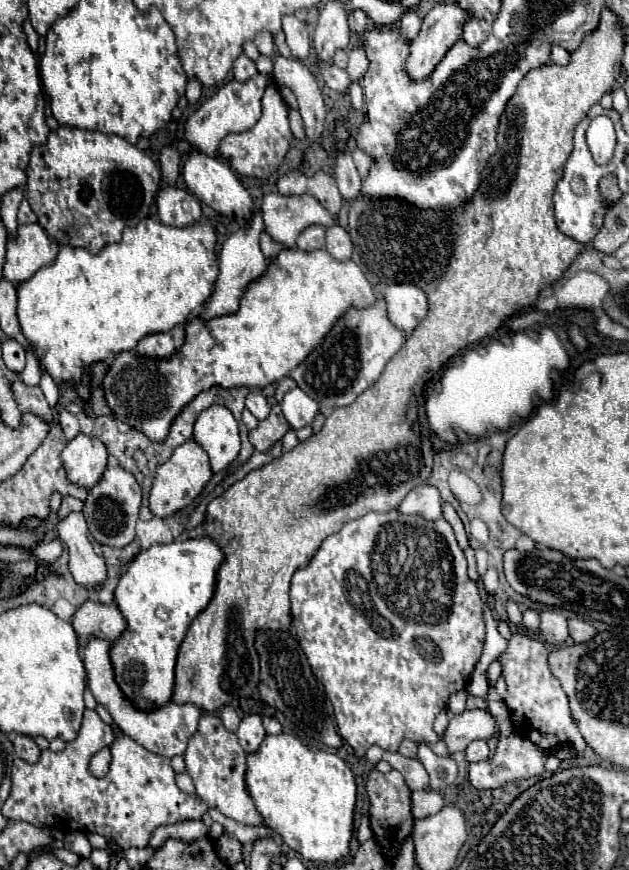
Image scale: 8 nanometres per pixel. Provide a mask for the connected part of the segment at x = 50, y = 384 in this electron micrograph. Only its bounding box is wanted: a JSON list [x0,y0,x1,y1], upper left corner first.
[40,372,60,425]

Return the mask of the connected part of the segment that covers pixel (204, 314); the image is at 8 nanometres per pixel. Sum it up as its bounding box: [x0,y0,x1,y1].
[196,212,268,320]

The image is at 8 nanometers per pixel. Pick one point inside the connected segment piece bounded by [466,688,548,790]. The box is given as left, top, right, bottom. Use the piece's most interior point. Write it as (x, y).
(516, 757)

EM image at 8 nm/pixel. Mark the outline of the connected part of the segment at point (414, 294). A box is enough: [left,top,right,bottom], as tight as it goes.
[384,284,428,334]

